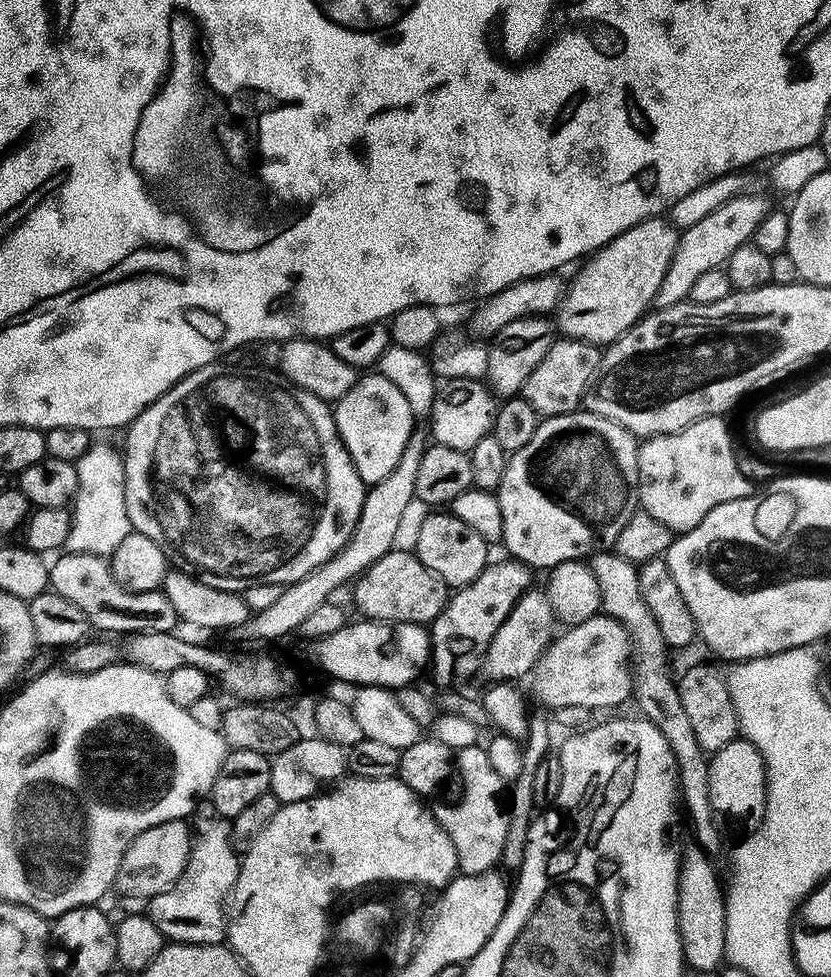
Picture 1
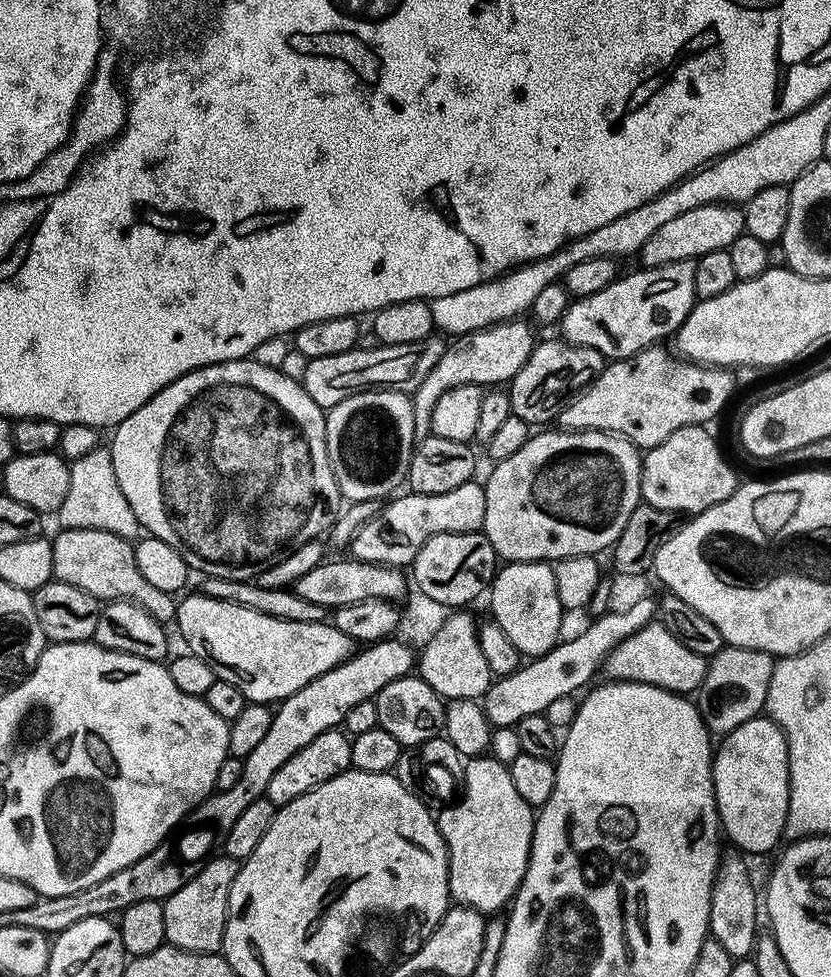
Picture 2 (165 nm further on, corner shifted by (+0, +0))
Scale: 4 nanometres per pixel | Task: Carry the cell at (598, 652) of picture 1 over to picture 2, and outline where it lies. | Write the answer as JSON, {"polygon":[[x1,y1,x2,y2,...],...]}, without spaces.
{"polygon":[[662,622,642,626,638,634,630,634,609,654,604,662,603,671,609,672,613,681,629,680,639,684,649,684,665,688,677,696,691,697,699,692,702,680,706,678,709,657,695,653,683,645,675,633]]}

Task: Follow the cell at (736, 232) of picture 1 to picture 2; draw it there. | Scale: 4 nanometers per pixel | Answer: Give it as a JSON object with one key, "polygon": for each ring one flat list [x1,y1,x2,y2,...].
{"polygon":[[683,260,670,262,657,268,641,267,640,272,632,272,629,276,621,275,612,281,610,286,598,290,598,294,581,296,573,299,568,305,566,314,560,319,558,328,562,330,563,339,569,344,590,346,590,350,598,350,609,361,625,360,628,356,638,354,644,348,650,348,664,342,664,339,679,332,684,320,691,314,697,303,694,290,694,270,696,261]]}

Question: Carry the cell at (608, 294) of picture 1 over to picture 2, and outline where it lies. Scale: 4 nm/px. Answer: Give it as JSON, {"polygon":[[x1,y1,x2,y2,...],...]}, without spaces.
{"polygon":[[711,204,698,206,687,214,681,214,670,222,665,222,659,230,640,247,639,263,645,268,666,266,670,262,683,260,697,261,714,250,729,248,739,236,745,235,743,207,734,204]]}

